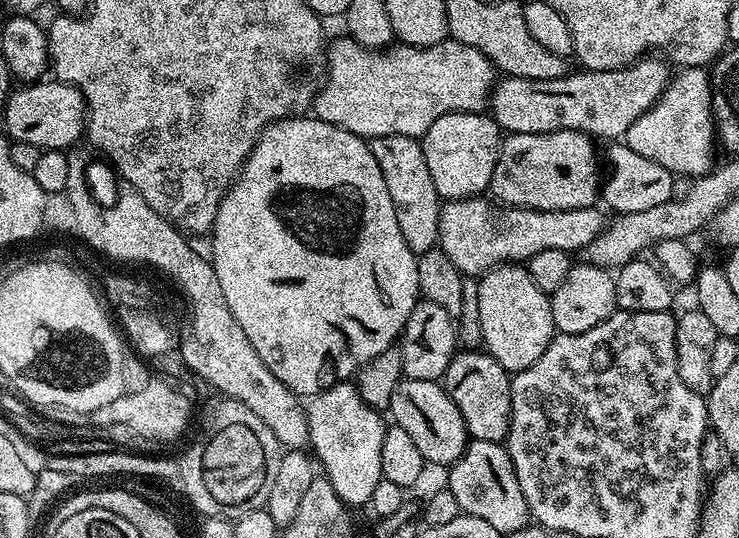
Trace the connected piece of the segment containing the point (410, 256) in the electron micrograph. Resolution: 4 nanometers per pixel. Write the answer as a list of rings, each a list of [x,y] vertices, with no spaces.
[[[312,114],[275,120],[260,133],[240,175],[232,181],[232,187],[225,191],[220,200],[210,239],[212,269],[214,274],[218,274],[218,286],[222,286],[222,298],[226,298],[230,314],[234,314],[238,326],[242,326],[242,331],[246,333],[246,338],[250,338],[250,346],[258,350],[258,358],[266,362],[270,374],[274,374],[274,378],[278,378],[278,382],[287,386],[297,398],[311,398],[325,388],[351,381],[360,368],[366,366],[366,362],[378,358],[382,350],[393,347],[401,339],[406,322],[421,299],[417,253],[412,252],[410,246],[406,246],[406,238],[402,238],[398,214],[394,210],[390,190],[386,190],[386,178],[382,178],[382,169],[374,159],[371,143],[363,136],[355,136],[350,130],[322,122]]]

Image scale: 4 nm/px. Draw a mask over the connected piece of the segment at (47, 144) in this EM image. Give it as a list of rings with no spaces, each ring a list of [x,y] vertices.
[[[44,78],[39,82],[20,86],[17,92],[15,89],[2,106],[2,112],[4,112],[3,131],[7,132],[12,140],[31,142],[42,150],[71,149],[75,145],[72,143],[79,136],[83,137],[86,132],[88,105],[84,103],[83,94],[74,85],[55,78]]]

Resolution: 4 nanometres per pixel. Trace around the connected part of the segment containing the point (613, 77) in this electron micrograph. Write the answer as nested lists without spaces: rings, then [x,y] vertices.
[[[648,54],[618,70],[572,70],[562,78],[531,80],[517,76],[497,79],[490,97],[490,115],[500,129],[511,134],[542,134],[554,130],[578,130],[612,142],[622,138],[658,102],[670,79],[670,64]]]

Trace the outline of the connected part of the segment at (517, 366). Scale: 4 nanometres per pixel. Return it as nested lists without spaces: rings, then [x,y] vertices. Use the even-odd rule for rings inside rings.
[[[523,263],[499,264],[481,275],[479,281],[481,338],[488,355],[510,374],[534,366],[534,362],[542,358],[542,350],[546,350],[557,335],[549,293],[538,290]]]

